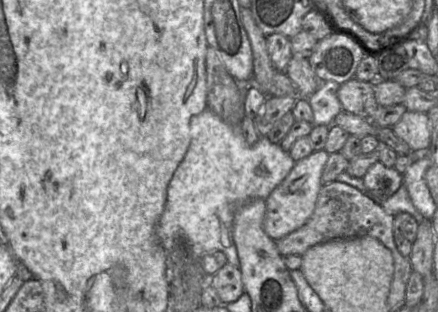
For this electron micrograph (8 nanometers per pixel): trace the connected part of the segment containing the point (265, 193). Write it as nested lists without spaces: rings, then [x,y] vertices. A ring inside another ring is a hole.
[[[205,109],[200,114],[195,115],[190,120],[190,145],[188,150],[175,170],[167,189],[167,198],[163,213],[156,227],[156,234],[163,248],[167,253],[174,247],[175,243],[183,240],[189,246],[194,258],[201,258],[205,254],[211,252],[223,252],[227,258],[227,263],[239,268],[239,258],[237,249],[233,240],[233,219],[237,208],[253,199],[267,199],[272,191],[285,179],[295,165],[295,161],[290,156],[289,152],[284,151],[280,144],[272,143],[267,136],[260,136],[259,140],[254,145],[248,145],[242,133],[241,126],[231,126],[225,123],[218,115],[210,109]]]

